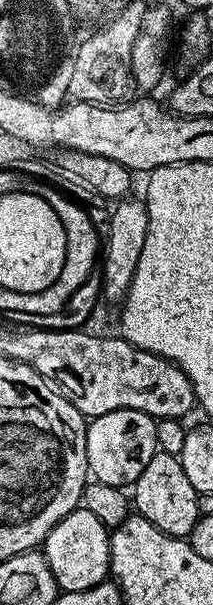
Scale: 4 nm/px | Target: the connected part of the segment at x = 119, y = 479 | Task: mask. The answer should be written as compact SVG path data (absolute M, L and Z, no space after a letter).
M118 409L90 418L87 426L87 468L90 476L101 483L134 486L149 459L153 459L159 449L155 423L156 418L136 409Z

